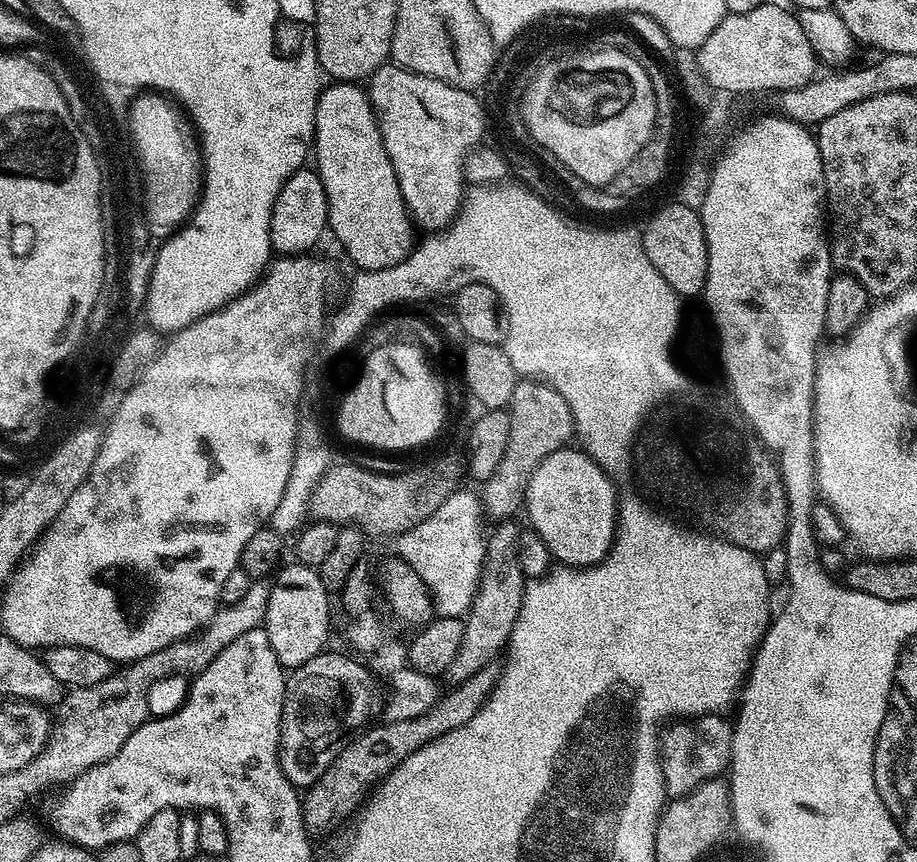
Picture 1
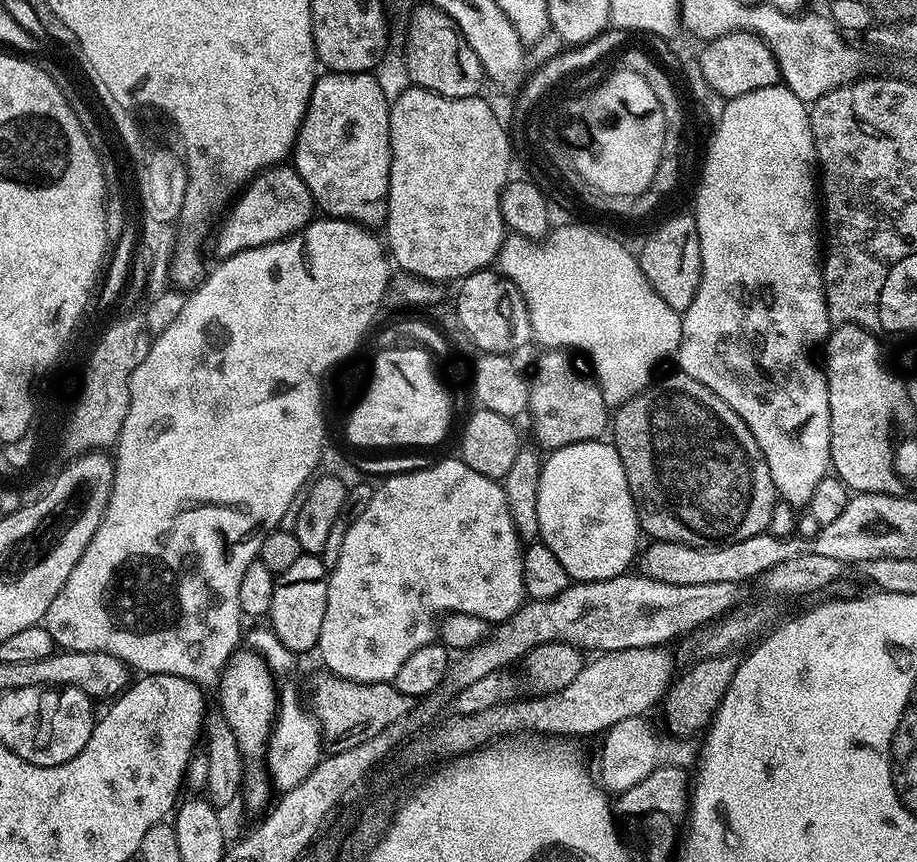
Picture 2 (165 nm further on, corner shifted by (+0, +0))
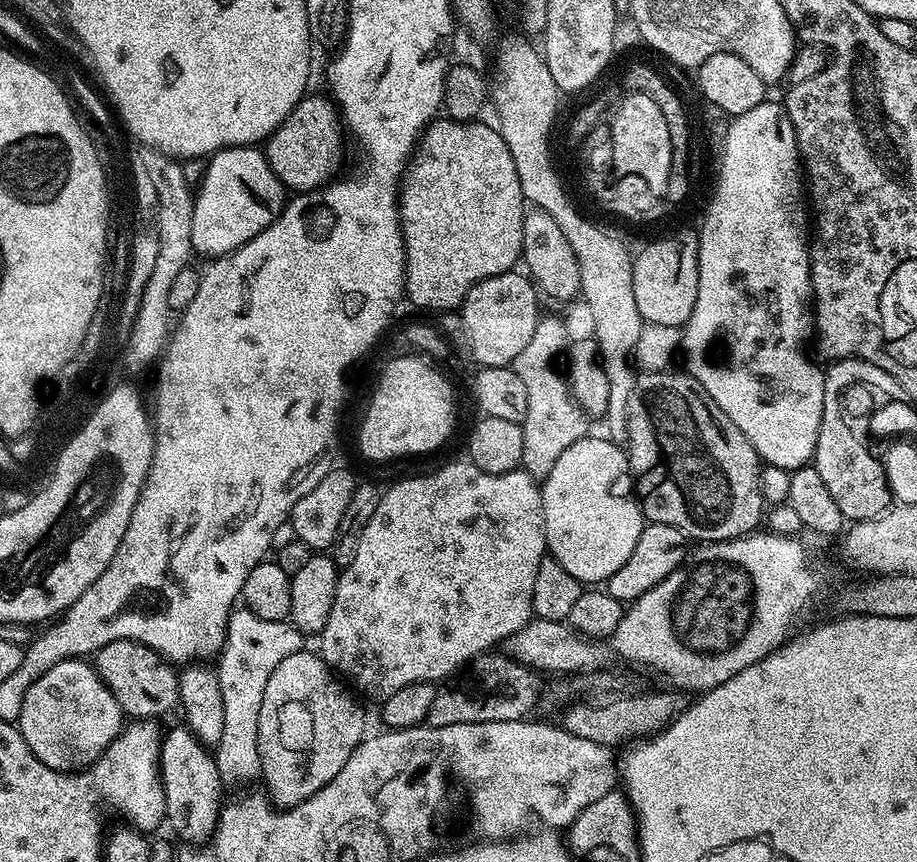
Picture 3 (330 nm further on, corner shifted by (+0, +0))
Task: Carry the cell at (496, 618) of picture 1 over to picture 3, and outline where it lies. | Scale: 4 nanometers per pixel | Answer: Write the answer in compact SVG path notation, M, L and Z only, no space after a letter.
M541 315L540 321L534 326L534 338L526 342L522 354L510 367L522 378L526 386L526 418L523 422L522 434L522 468L529 472L538 482L554 470L554 462L574 446L574 442L589 435L590 417L576 404L572 392L568 389L568 381L556 369L556 359L565 355L570 344L568 328L556 316Z

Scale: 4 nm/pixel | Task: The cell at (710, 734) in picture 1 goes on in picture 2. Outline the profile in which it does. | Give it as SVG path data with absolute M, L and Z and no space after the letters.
M644 716L634 718L626 718L625 721L618 722L612 728L603 733L604 745L600 748L600 777L598 783L601 788L612 794L619 794L630 790L630 786L636 786L638 782L642 782L642 778L646 778L650 774L654 774L654 770L659 768L683 768L687 769L688 764L695 765L698 760L697 745L692 745L693 741L688 738L677 738L673 735L663 734L659 736Z

